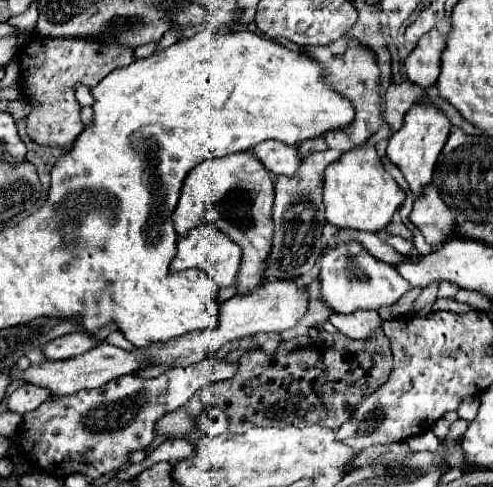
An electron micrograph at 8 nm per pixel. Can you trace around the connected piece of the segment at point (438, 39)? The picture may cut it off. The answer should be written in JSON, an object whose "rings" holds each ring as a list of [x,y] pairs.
{"rings":[[[433,28],[425,36],[421,36],[417,48],[405,60],[405,74],[411,82],[419,84],[421,88],[429,88],[439,78],[439,64],[441,54],[447,42],[447,34],[439,28]]]}

